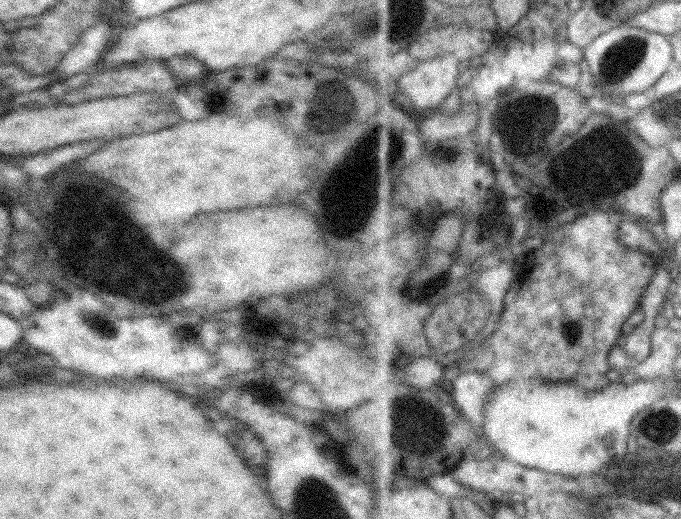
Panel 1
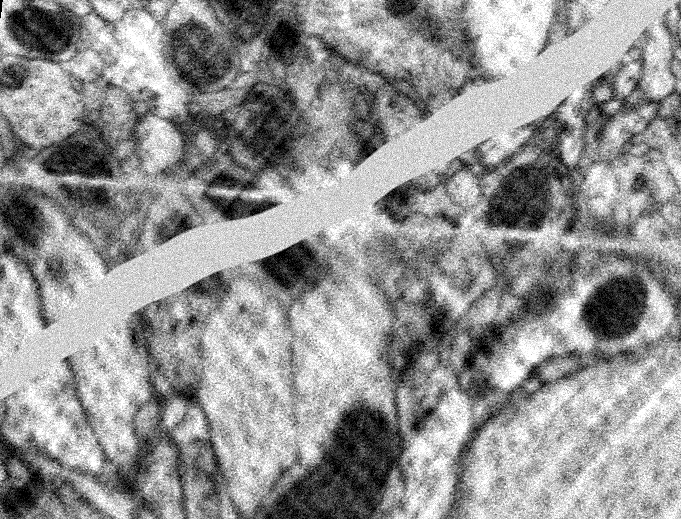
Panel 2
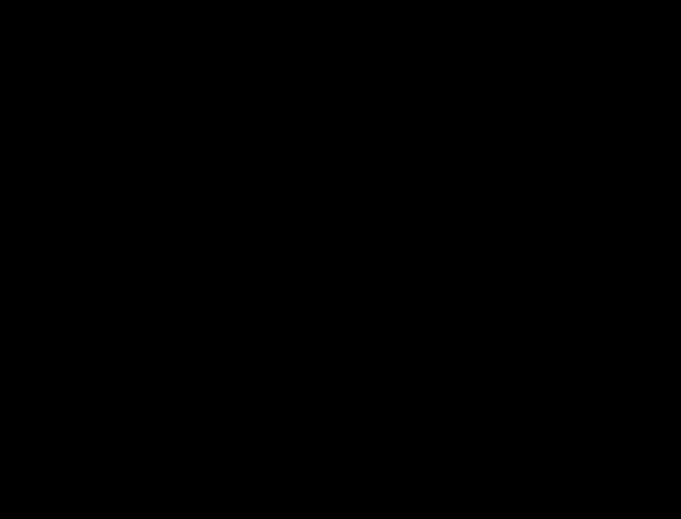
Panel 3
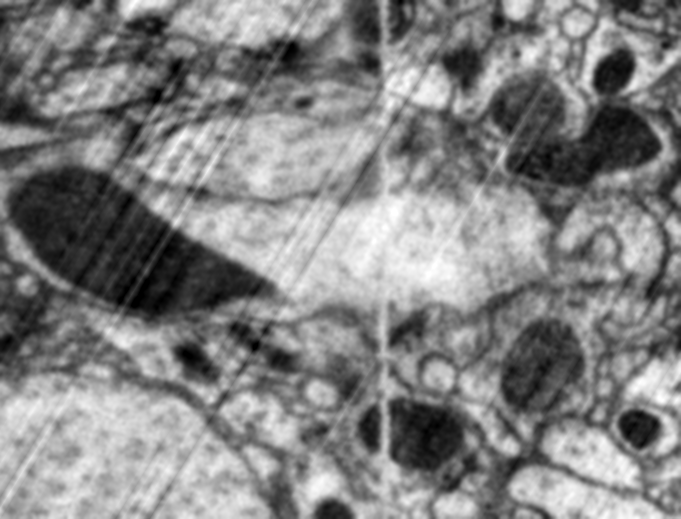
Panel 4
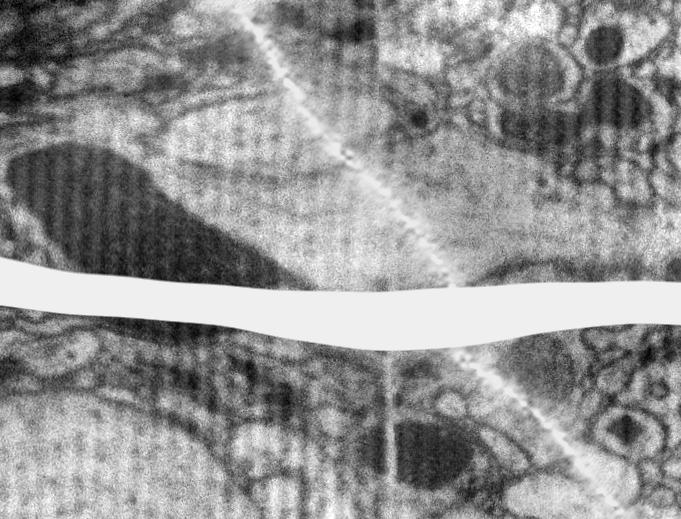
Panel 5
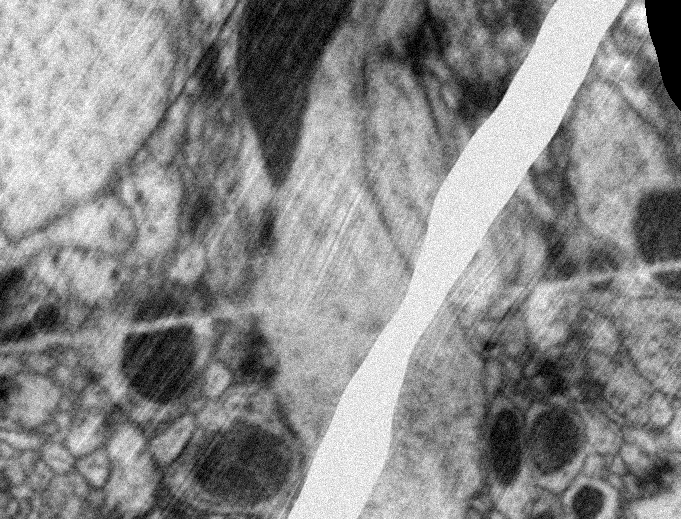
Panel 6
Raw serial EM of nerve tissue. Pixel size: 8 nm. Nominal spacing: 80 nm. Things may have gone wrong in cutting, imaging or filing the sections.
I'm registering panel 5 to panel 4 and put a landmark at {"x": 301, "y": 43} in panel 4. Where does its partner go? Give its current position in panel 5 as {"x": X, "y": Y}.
{"x": 294, "y": 7}

